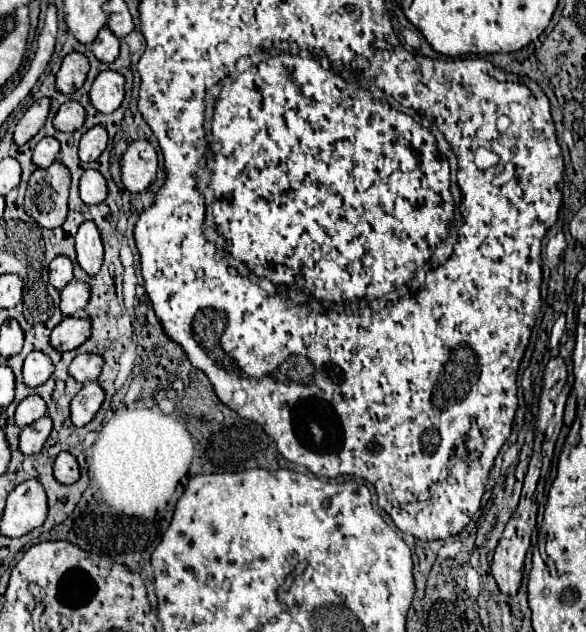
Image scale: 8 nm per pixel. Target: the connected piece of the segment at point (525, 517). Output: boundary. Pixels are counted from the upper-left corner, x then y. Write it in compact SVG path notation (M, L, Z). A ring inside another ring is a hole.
M527 473L524 479L523 488L519 500L519 504L512 514L512 518L508 520L504 532L502 532L502 538L496 546L496 552L494 552L494 558L492 558L492 576L500 588L502 594L508 594L508 596L514 596L518 592L518 586L520 586L520 580L522 580L522 574L524 574L524 558L526 558L526 552L530 548L530 534L536 526L536 510L538 510L538 504L534 502L534 493L536 491L537 484L539 482L540 473Z

